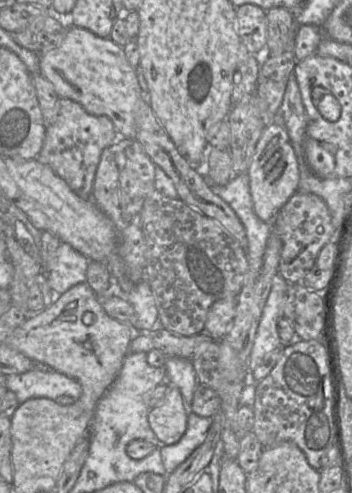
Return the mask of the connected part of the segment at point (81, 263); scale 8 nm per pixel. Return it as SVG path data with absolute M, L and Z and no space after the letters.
M61 242L45 267L49 287L63 294L74 285L86 282L89 261L70 244Z

